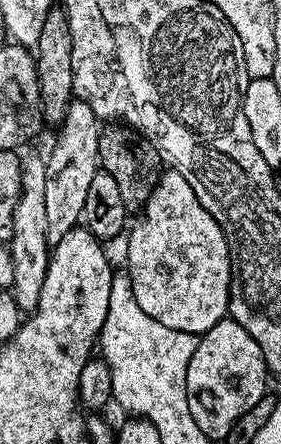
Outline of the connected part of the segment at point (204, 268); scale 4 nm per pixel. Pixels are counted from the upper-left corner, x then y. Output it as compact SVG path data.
M173 170L160 173L160 181L142 209L140 221L131 225L128 236L128 268L134 298L154 322L170 326L170 330L182 330L203 334L219 320L228 316L228 291L232 285L233 253L227 244L220 223L208 212L206 206L198 200L193 187L182 174Z

